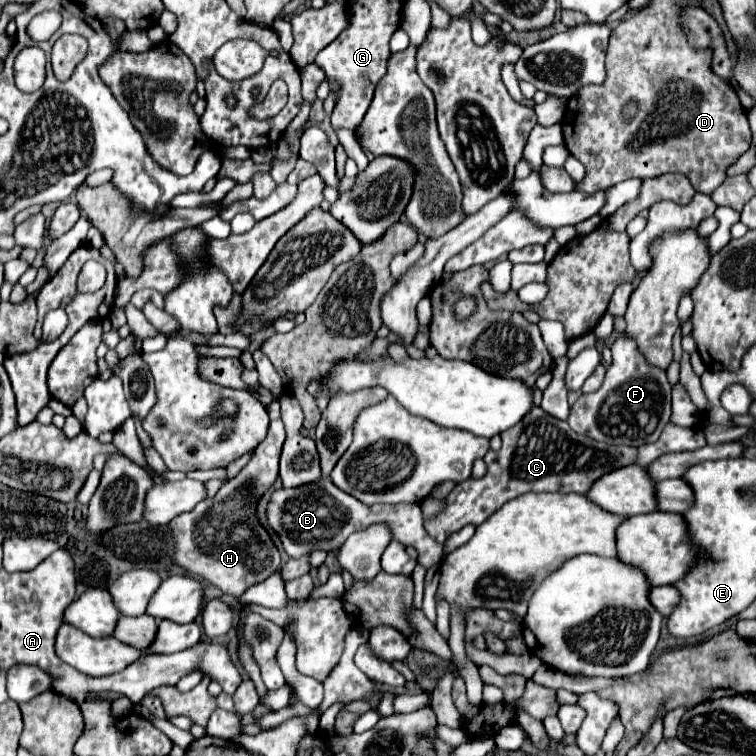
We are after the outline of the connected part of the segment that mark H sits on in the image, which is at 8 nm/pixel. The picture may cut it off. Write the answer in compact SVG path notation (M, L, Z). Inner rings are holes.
M281 419L271 420L267 438L255 448L247 466L231 480L227 480L215 498L199 502L191 512L173 518L169 528L175 534L175 562L195 576L209 580L225 594L241 596L253 584L263 582L281 568L279 550L269 534L255 518L257 500L277 480L279 456L285 440L285 427Z

